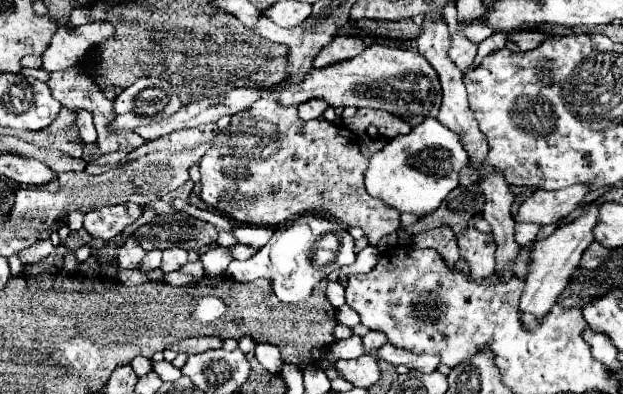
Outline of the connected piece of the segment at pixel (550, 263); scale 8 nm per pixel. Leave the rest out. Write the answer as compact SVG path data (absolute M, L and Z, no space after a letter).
M592 205L586 213L582 213L578 219L574 219L568 225L558 227L548 239L544 241L534 241L532 243L532 267L528 269L526 275L526 287L524 293L520 297L520 311L522 311L522 323L526 329L534 329L540 321L542 315L546 315L550 311L550 307L556 303L556 299L560 297L560 293L564 291L564 287L570 281L570 275L574 273L574 269L580 263L580 257L584 253L584 249L594 241L592 235L592 227L596 225L596 217L598 217L598 207Z

